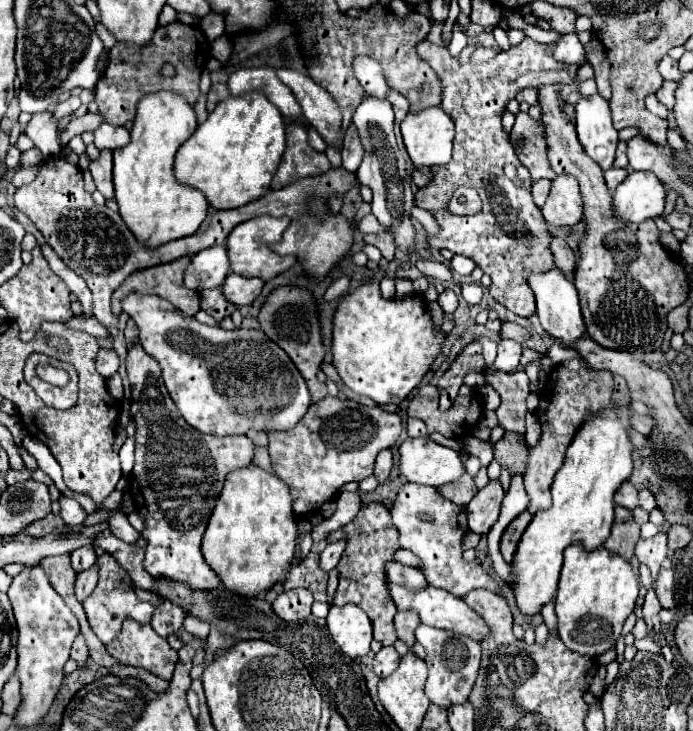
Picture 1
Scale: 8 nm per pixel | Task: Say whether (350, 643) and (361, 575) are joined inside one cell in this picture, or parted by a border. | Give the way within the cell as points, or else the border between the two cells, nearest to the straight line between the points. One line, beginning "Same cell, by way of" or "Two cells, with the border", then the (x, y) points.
Two cells, with the border (333, 605), (357, 604), (362, 608), (372, 621), (373, 639)

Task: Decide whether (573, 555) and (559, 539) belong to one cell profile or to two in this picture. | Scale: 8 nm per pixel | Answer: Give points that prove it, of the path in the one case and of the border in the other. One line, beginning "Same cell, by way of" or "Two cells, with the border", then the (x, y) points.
Two cells, with the border (555, 599), (558, 591), (561, 565), (563, 564), (564, 550), (575, 543), (582, 543), (589, 551), (596, 550), (596, 548), (601, 548), (604, 545)

